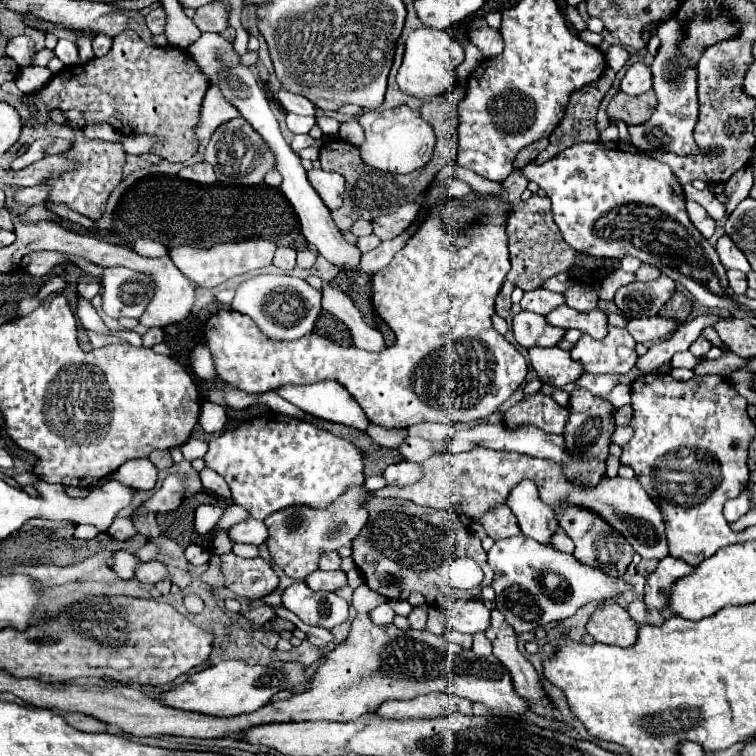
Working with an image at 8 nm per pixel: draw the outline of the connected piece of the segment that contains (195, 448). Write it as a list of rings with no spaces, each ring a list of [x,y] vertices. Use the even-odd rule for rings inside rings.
[[[190,438],[180,450],[182,450],[182,454],[184,454],[184,458],[186,460],[196,460],[196,458],[202,458],[204,454],[206,454],[206,448],[208,448],[208,444],[204,442],[204,440],[198,440],[198,438]]]

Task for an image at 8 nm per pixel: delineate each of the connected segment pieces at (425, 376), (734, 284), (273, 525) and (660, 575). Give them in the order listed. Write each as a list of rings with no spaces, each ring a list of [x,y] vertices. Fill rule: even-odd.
[[[472,192],[472,194],[468,194],[460,199],[448,197],[446,200],[438,202],[438,204],[432,208],[430,216],[424,220],[424,224],[418,228],[418,232],[416,232],[416,234],[408,240],[408,244],[392,258],[392,262],[390,262],[386,268],[382,268],[380,272],[374,274],[374,278],[372,278],[372,284],[374,284],[372,302],[374,302],[374,308],[376,308],[376,312],[380,314],[380,318],[382,318],[382,320],[392,328],[392,332],[396,334],[396,344],[394,344],[394,346],[384,348],[382,352],[374,354],[374,352],[364,352],[364,350],[360,350],[360,348],[356,348],[356,346],[348,346],[348,348],[338,346],[338,344],[330,342],[328,338],[324,338],[324,336],[320,336],[320,334],[314,334],[314,332],[312,332],[312,334],[306,334],[306,336],[302,336],[302,338],[298,338],[298,340],[272,340],[272,338],[264,336],[264,334],[260,332],[260,328],[258,328],[254,322],[250,322],[250,318],[248,318],[246,314],[240,314],[240,312],[236,312],[236,310],[220,310],[220,312],[216,312],[214,316],[210,316],[210,318],[206,320],[206,324],[204,324],[204,342],[206,342],[206,346],[208,346],[210,354],[212,354],[214,368],[216,368],[216,376],[218,376],[222,382],[226,382],[226,384],[230,384],[230,386],[234,386],[234,388],[238,388],[238,390],[244,390],[244,392],[248,392],[248,394],[270,392],[270,390],[276,390],[276,388],[286,386],[286,384],[314,384],[314,382],[322,382],[322,380],[336,380],[336,382],[340,382],[344,388],[348,388],[348,392],[354,396],[354,400],[356,400],[356,402],[360,404],[360,408],[364,410],[366,418],[368,418],[372,424],[382,426],[382,428],[408,428],[408,426],[414,426],[414,424],[418,424],[418,422],[450,422],[450,424],[458,424],[458,422],[476,422],[476,420],[486,418],[486,416],[492,414],[504,400],[510,398],[510,394],[524,382],[526,370],[528,370],[524,356],[522,356],[502,334],[498,334],[498,332],[494,330],[492,320],[490,320],[492,314],[494,314],[494,300],[496,300],[496,294],[500,292],[502,282],[504,282],[504,278],[506,278],[506,274],[508,274],[508,270],[510,270],[508,246],[506,246],[506,222],[510,215],[511,208],[508,204],[497,200],[498,198],[492,198],[489,195],[486,196],[479,192]],[[450,199],[452,199],[453,202],[454,200],[460,202],[460,204],[467,204],[471,202],[471,200],[482,201],[482,204],[484,204],[482,220],[480,220],[476,226],[468,228],[466,232],[460,232],[460,236],[456,236],[456,238],[448,236],[446,230],[442,230],[442,218],[438,218],[438,210],[442,210],[442,206]]]
[[[728,270],[728,284],[734,290],[734,294],[744,294],[748,288],[746,274],[742,274],[740,270]]]
[[[364,484],[350,486],[342,496],[338,496],[326,508],[310,506],[288,506],[270,514],[264,524],[268,528],[268,552],[272,560],[284,570],[286,576],[294,580],[304,580],[318,568],[318,560],[326,552],[338,552],[342,546],[352,546],[352,540],[358,536],[362,526],[368,520],[366,504],[370,490]]]
[[[674,556],[662,558],[658,562],[656,570],[646,576],[646,596],[644,596],[646,606],[656,608],[656,610],[664,610],[666,602],[668,602],[670,586],[680,576],[690,574],[690,570],[694,570],[694,568],[680,558],[674,558]]]

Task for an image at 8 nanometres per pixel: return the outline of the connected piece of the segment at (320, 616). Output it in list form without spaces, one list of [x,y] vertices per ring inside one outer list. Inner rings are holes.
[[[294,582],[282,592],[282,604],[304,624],[334,628],[348,618],[348,602],[334,592],[314,592],[304,582]]]

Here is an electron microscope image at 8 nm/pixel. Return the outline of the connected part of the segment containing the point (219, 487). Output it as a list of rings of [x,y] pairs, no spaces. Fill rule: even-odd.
[[[204,468],[200,472],[200,478],[202,478],[202,486],[206,492],[214,492],[222,500],[230,500],[230,488],[226,486],[226,480],[220,478],[220,474],[214,474],[210,468]]]

